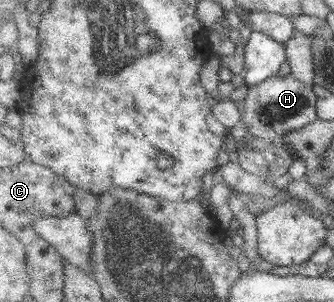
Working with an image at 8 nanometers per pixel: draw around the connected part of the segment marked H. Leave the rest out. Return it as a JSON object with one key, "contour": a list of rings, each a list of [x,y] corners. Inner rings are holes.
{"contour":[[[292,73],[287,76],[271,76],[250,87],[242,114],[248,137],[261,138],[267,145],[280,143],[281,137],[287,132],[305,127],[318,118],[317,98],[314,88],[298,80]]]}

